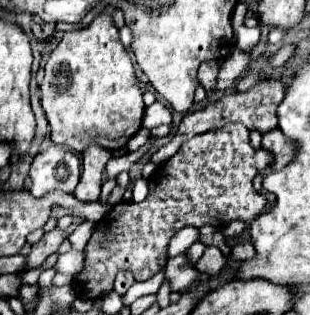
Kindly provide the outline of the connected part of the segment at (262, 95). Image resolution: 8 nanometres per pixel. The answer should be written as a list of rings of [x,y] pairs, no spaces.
[[[279,79],[259,81],[245,93],[225,95],[219,101],[213,101],[205,109],[201,109],[201,133],[219,129],[221,125],[227,123],[243,123],[249,131],[259,131],[261,135],[265,135],[277,127],[277,105],[281,103],[283,97],[285,97],[285,87]]]

